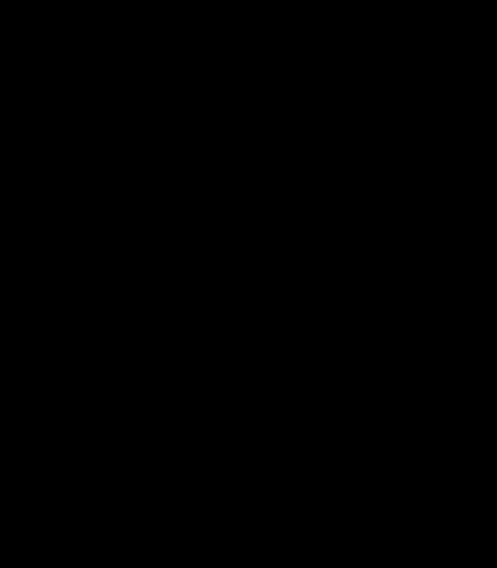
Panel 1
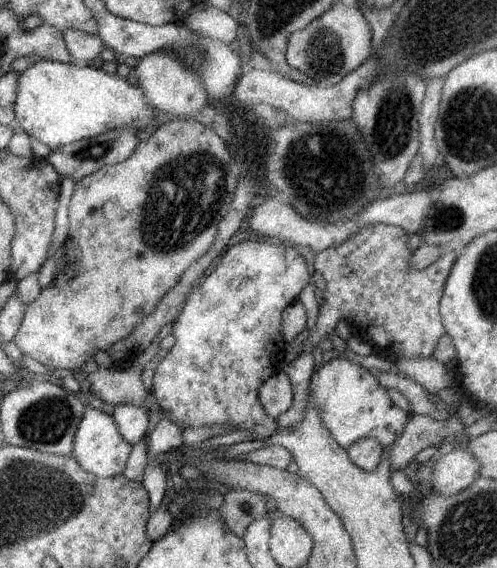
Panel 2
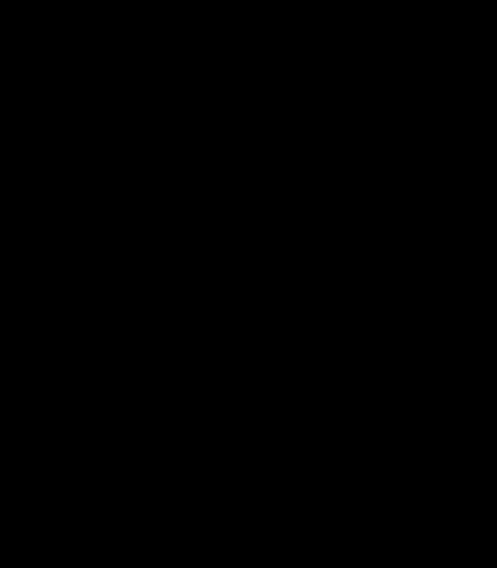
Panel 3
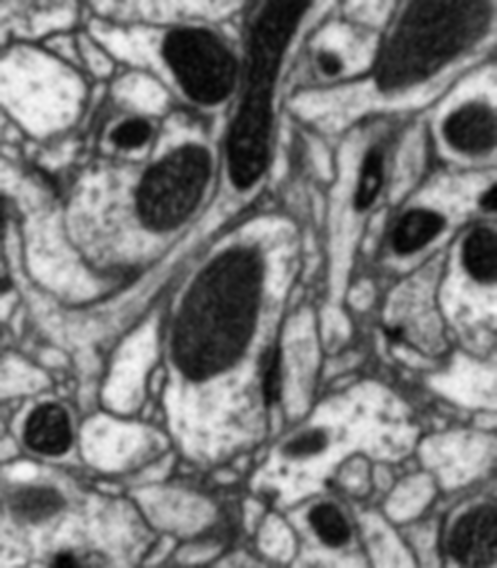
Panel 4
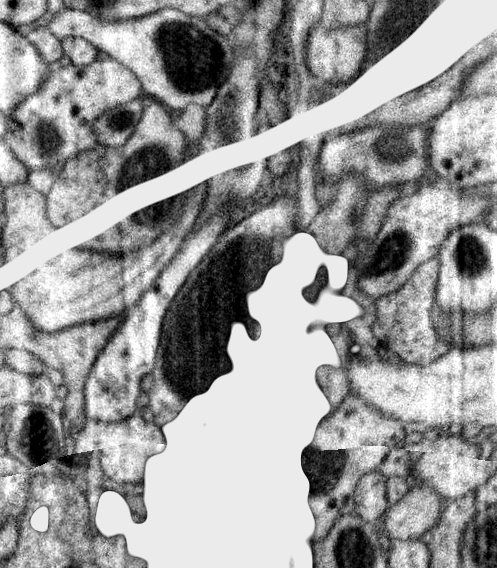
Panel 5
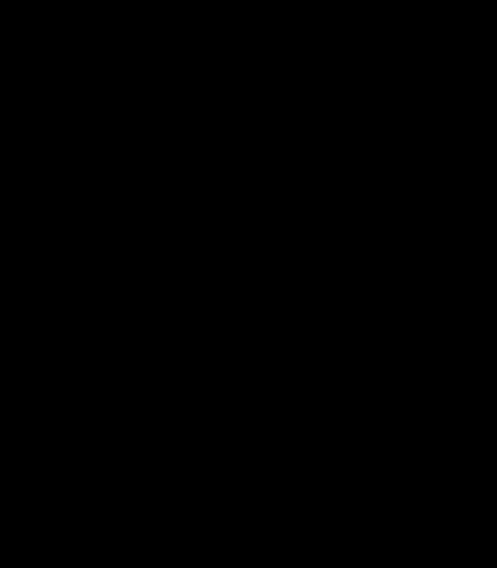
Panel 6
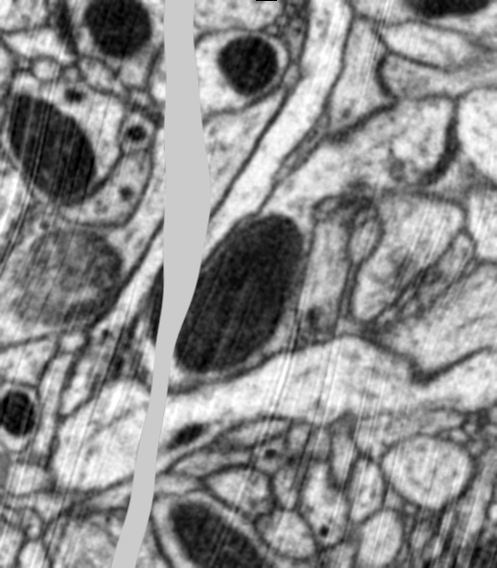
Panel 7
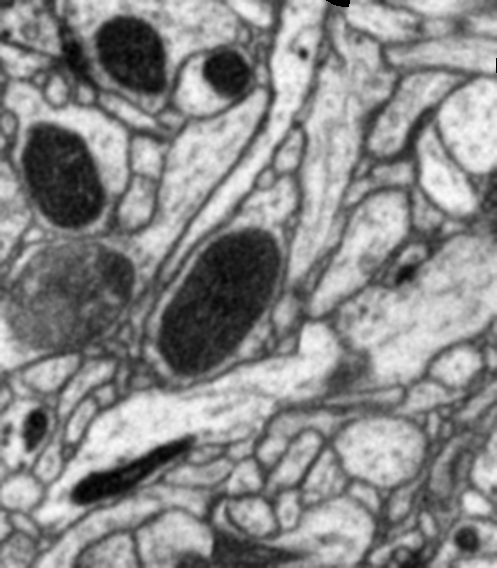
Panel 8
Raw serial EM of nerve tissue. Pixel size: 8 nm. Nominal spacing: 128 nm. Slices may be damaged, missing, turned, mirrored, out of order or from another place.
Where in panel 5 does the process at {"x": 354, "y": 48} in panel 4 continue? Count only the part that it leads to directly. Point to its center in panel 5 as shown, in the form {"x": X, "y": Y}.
{"x": 337, "y": 55}

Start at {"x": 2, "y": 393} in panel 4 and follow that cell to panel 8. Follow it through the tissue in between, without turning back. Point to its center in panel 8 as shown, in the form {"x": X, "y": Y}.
{"x": 48, "y": 376}

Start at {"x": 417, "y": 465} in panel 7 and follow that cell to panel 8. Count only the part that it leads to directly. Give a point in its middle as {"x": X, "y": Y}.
{"x": 385, "y": 451}

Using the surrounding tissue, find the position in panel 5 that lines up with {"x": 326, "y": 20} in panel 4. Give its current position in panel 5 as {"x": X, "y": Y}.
{"x": 307, "y": 12}

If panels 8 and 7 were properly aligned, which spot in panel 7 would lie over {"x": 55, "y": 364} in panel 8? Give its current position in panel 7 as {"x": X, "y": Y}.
{"x": 40, "y": 346}

